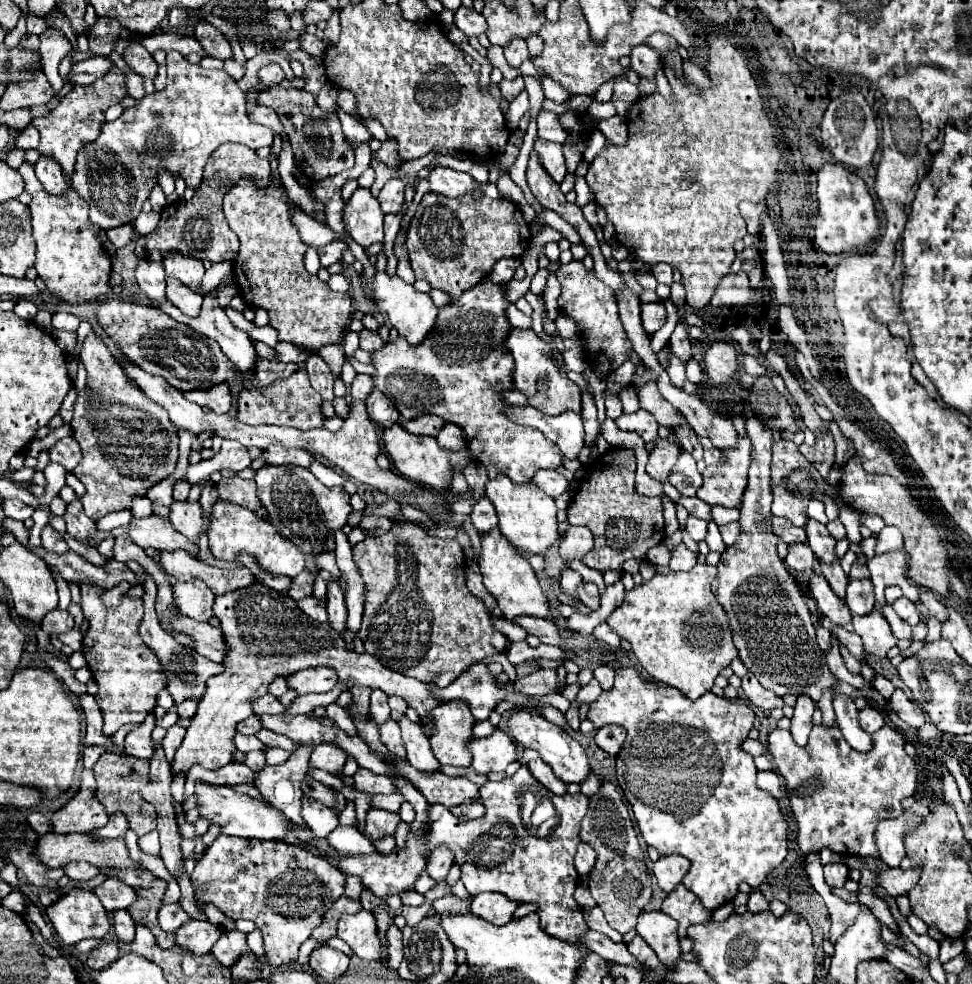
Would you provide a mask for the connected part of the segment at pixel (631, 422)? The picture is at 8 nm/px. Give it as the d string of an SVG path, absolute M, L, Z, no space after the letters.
M639 409L631 415L621 415L619 419L615 419L617 427L621 431L635 431L639 433L645 441L657 439L657 421L653 421L653 417L649 417L649 413L645 413L645 409Z

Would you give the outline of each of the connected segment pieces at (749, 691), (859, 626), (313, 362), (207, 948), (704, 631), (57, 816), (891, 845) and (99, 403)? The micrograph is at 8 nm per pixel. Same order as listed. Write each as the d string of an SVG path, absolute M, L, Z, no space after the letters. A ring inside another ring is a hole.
M747 673L747 675L743 677L741 689L743 689L745 697L747 697L753 705L757 705L757 707L761 707L761 709L771 711L771 709L775 709L775 707L783 707L783 699L775 697L775 693L769 693L767 689L763 689L763 687L759 685L759 681L757 681L751 673Z
M873 609L873 613L863 615L863 617L855 615L853 627L855 627L855 633L863 639L865 651L871 655L885 657L887 651L897 645L897 639L893 637L885 617L877 609Z
M311 355L309 359L307 359L307 373L309 373L309 377L311 377L311 385L313 385L313 389L315 391L319 391L321 393L321 397L323 399L327 399L327 401L333 401L333 375L331 375L331 371L329 371L329 367L327 367L327 363L319 357L319 355Z
M191 919L181 929L177 929L175 937L177 937L177 947L189 949L191 953L197 953L197 955L205 955L205 953L211 953L211 947L221 937L221 931L209 921Z
M695 565L691 571L685 573L671 571L667 575L655 575L651 581L645 581L631 591L625 591L623 603L609 615L609 627L621 639L627 639L631 643L633 653L641 661L643 669L655 681L679 689L689 699L699 699L703 693L707 693L713 687L719 671L737 657L737 649L731 639L729 617L711 591L711 581L715 577L717 567L713 565Z
M91 769L81 771L81 785L75 797L53 813L55 833L87 833L89 829L103 827L109 821L105 807L95 797L95 775Z
M907 813L895 819L881 821L881 825L877 825L875 843L879 849L879 859L889 867L899 867L901 859L905 857L907 853L903 845L905 835L907 835Z
M95 333L87 335L79 357L87 369L87 391L91 393L79 393L75 401L75 417L71 421L71 429L73 429L73 439L79 443L83 451L83 459L73 469L73 475L85 485L85 495L81 497L85 515L91 519L97 519L113 511L131 509L133 497L143 497L149 491L149 487L167 479L175 471L179 445L173 441L173 435L177 435L177 429L169 421L169 415L165 413L165 409L155 401L149 401L149 397L141 393L141 389L137 389L133 383L127 381L123 369L113 361L111 351L105 347L99 335ZM109 455L117 455L117 459L109 461Z

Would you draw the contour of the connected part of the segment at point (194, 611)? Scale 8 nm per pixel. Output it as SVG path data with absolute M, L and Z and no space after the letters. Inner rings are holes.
M203 581L177 582L173 593L175 605L183 615L195 621L209 621L213 617L215 595Z

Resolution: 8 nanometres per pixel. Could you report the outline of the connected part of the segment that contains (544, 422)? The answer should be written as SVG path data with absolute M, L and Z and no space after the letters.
M507 405L507 415L515 423L529 425L545 433L549 441L557 443L567 459L577 459L579 451L583 449L583 421L579 413L561 413L557 417L549 417L531 405Z

